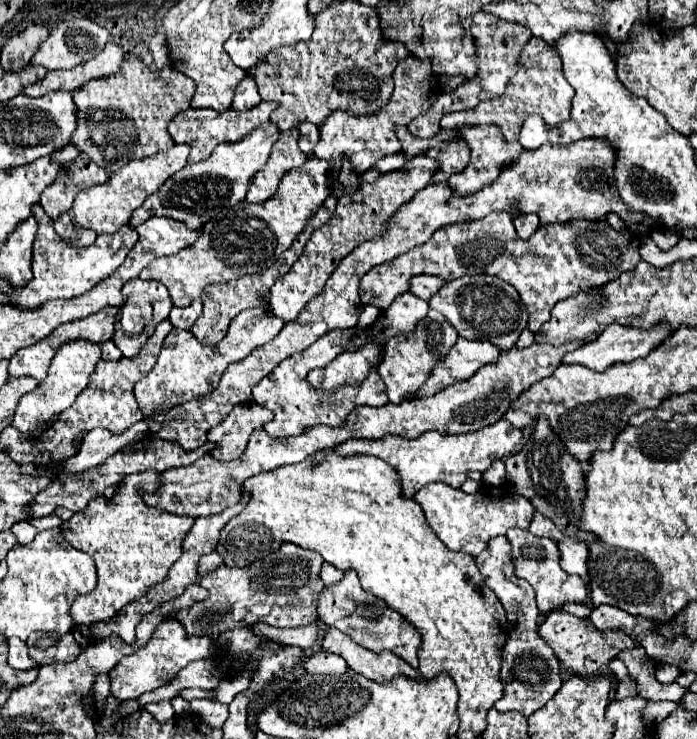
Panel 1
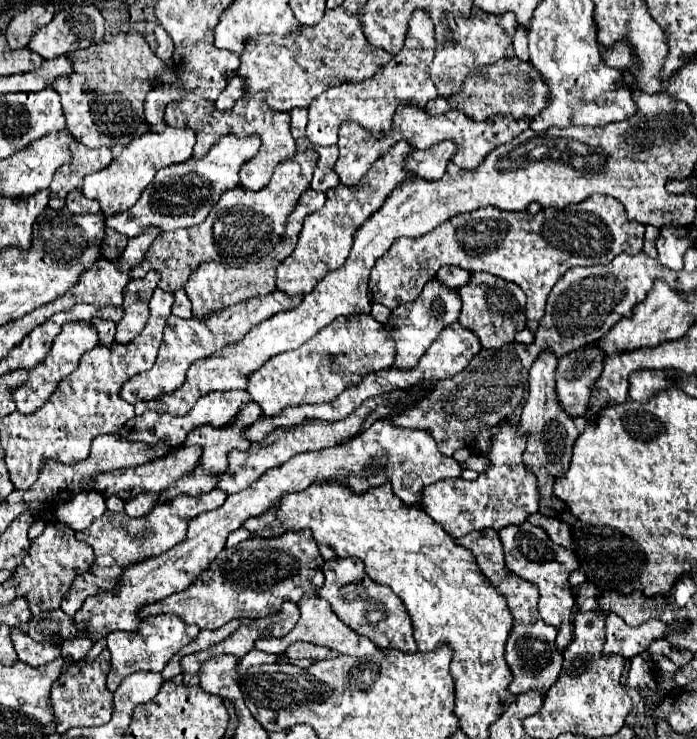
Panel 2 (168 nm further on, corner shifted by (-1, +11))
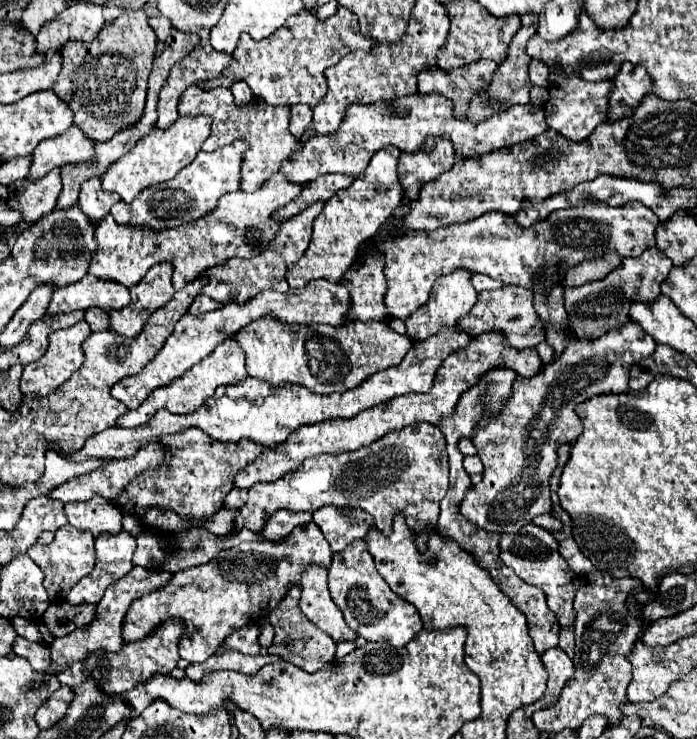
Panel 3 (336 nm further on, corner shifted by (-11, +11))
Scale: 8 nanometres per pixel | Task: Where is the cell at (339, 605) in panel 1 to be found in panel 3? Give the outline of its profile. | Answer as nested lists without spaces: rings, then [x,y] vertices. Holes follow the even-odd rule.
[[[356,540],[356,544],[350,544],[344,552],[334,556],[332,566],[328,568],[328,588],[332,600],[342,610],[346,624],[368,642],[388,642],[400,648],[422,630],[422,618],[418,610],[402,596],[392,592],[392,588],[378,574],[376,564],[362,540]]]

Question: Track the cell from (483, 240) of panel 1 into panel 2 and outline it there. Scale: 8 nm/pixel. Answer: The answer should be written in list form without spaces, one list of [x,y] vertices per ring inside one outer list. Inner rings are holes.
[[[590,196],[590,200],[584,200],[580,204],[572,204],[566,208],[542,208],[536,216],[528,212],[506,212],[498,208],[478,208],[466,216],[454,216],[454,220],[448,220],[446,224],[440,224],[434,228],[434,232],[428,232],[420,238],[398,238],[392,248],[376,262],[370,276],[370,300],[388,306],[394,310],[398,304],[406,304],[410,300],[416,300],[422,292],[424,284],[436,276],[436,272],[442,266],[458,266],[468,272],[490,272],[494,276],[500,276],[508,282],[518,284],[526,298],[526,314],[528,320],[540,320],[544,316],[546,298],[550,294],[550,288],[574,266],[596,266],[596,264],[608,264],[618,254],[638,254],[644,246],[644,226],[628,220],[626,210],[618,200],[610,196]]]

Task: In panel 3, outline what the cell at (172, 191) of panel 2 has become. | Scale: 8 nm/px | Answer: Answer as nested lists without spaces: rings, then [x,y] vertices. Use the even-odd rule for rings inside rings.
[[[234,140],[232,144],[218,148],[214,152],[198,152],[194,162],[182,168],[172,180],[146,188],[130,206],[124,202],[118,202],[110,210],[110,214],[120,224],[148,228],[152,232],[162,232],[168,228],[178,228],[182,224],[194,222],[200,216],[206,216],[208,212],[212,212],[222,194],[234,192],[240,188],[240,166],[246,150],[248,150],[246,140]]]

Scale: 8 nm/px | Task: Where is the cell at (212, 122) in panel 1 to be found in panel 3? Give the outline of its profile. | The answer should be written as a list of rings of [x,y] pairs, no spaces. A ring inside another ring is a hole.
[[[198,86],[186,88],[178,102],[178,114],[180,116],[196,116],[196,114],[208,114],[212,118],[212,134],[204,142],[202,150],[216,150],[222,144],[230,144],[236,138],[242,138],[250,144],[246,158],[242,162],[242,184],[240,190],[254,192],[258,190],[272,174],[276,174],[282,166],[282,162],[296,150],[296,138],[288,130],[290,120],[290,108],[288,106],[270,106],[264,104],[260,98],[252,98],[244,106],[236,106],[232,102],[232,92],[228,88],[214,88],[214,90],[202,90]]]

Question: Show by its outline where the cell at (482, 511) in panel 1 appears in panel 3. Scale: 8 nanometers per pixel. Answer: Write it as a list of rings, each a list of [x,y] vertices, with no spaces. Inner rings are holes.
[[[630,322],[624,324],[624,328],[616,328],[616,332],[608,332],[608,336],[602,336],[600,340],[570,340],[564,354],[558,360],[546,364],[542,374],[516,380],[516,384],[512,386],[512,396],[502,410],[502,416],[498,416],[498,420],[482,420],[476,428],[476,436],[472,438],[472,442],[484,462],[484,480],[466,492],[464,500],[460,502],[460,514],[470,524],[498,534],[518,532],[524,524],[530,524],[534,516],[548,514],[552,510],[548,478],[556,468],[556,444],[576,440],[582,430],[582,418],[576,414],[576,406],[586,402],[594,394],[628,392],[630,368],[634,366],[634,362],[648,358],[654,348],[656,342],[652,340],[652,336],[648,336],[640,328],[640,324]]]

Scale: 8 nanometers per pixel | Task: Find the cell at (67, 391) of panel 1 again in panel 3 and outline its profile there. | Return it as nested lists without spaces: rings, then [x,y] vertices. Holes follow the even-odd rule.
[[[80,320],[78,324],[64,328],[64,330],[56,330],[50,336],[50,346],[46,350],[46,354],[32,364],[24,366],[24,374],[20,378],[20,390],[22,394],[34,394],[34,396],[48,396],[52,394],[60,384],[64,384],[64,380],[68,380],[74,372],[80,370],[80,366],[84,364],[84,352],[82,352],[82,342],[90,336],[90,326],[86,320]]]

